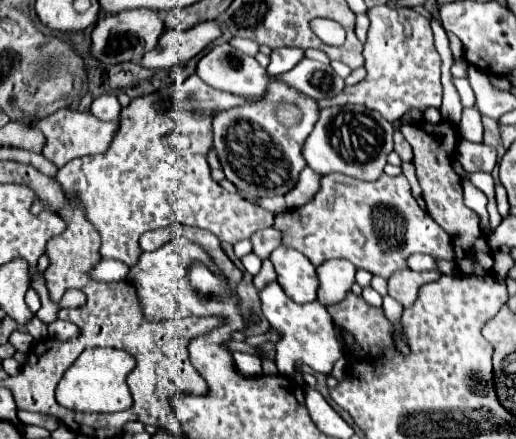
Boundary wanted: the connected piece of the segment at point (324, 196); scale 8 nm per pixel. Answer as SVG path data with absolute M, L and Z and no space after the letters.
M340 173L326 175L322 177L322 189L318 191L318 195L304 207L292 209L286 215L276 215L274 227L278 227L284 233L286 247L296 247L314 265L320 265L328 259L348 259L356 267L362 267L372 275L380 275L384 279L388 279L398 269L406 269L406 259L412 253L426 253L434 259L454 259L450 235L444 233L444 229L424 209L420 209L420 205L410 193L410 185L404 175L382 175L380 179L370 183Z

